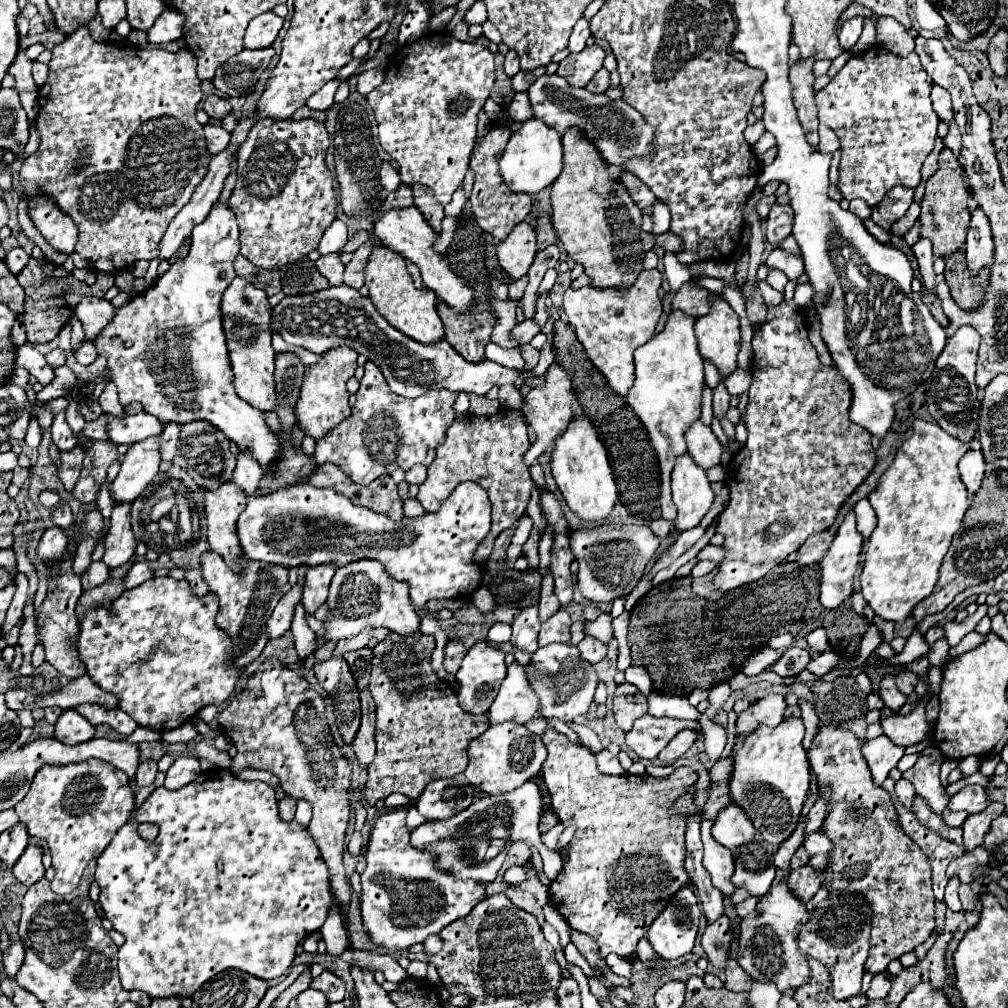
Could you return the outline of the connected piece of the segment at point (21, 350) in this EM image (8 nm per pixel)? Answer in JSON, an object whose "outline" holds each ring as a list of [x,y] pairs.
{"outline":[[[20,345],[16,347],[16,367],[24,367],[30,375],[34,375],[38,379],[38,383],[48,385],[54,379],[54,371],[50,369],[50,365],[46,363],[44,355],[40,351],[36,351],[32,345]]]}

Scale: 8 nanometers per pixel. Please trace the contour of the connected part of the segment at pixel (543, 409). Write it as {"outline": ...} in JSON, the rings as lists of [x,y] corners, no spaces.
{"outline":[[[556,363],[550,365],[548,373],[546,373],[546,385],[540,389],[532,389],[526,397],[524,397],[524,407],[522,413],[528,421],[530,429],[534,431],[534,441],[530,443],[528,451],[524,453],[524,463],[530,467],[534,461],[538,461],[538,457],[550,449],[556,443],[556,437],[560,437],[560,433],[564,433],[564,429],[568,427],[568,421],[572,419],[572,381],[568,379],[566,371],[562,367],[558,367]]]}

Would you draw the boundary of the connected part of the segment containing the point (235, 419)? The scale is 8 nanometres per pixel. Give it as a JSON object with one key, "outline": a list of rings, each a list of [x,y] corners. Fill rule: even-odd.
{"outline":[[[218,199],[208,217],[192,229],[190,247],[190,253],[182,261],[170,265],[170,269],[164,275],[160,275],[152,287],[130,299],[128,305],[116,307],[112,321],[102,329],[100,337],[96,337],[94,341],[96,351],[100,357],[108,359],[106,369],[108,373],[112,373],[112,381],[118,387],[122,407],[140,401],[148,413],[156,415],[160,421],[166,423],[174,421],[182,425],[194,419],[204,419],[216,425],[240,449],[250,449],[262,467],[270,465],[278,457],[278,439],[274,437],[272,429],[264,423],[262,413],[236,395],[232,387],[232,371],[222,331],[220,299],[228,283],[236,277],[232,261],[240,253],[238,225],[228,201]]]}

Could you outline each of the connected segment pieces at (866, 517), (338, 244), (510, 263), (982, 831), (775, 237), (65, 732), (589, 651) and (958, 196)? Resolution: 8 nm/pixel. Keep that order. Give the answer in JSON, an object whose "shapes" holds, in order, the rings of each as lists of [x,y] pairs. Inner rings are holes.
{"shapes":[[[[860,499],[856,505],[854,505],[854,513],[858,517],[858,531],[864,535],[864,537],[870,537],[870,533],[874,531],[876,527],[876,515],[874,515],[874,509],[870,505],[868,499]]],[[[336,219],[322,235],[322,241],[320,241],[320,255],[328,255],[328,253],[340,253],[344,243],[348,241],[348,229],[346,229],[346,223]]],[[[522,221],[520,225],[514,225],[512,233],[496,247],[496,253],[502,269],[512,279],[520,279],[522,275],[528,273],[536,255],[534,229],[526,221]]],[[[990,803],[982,813],[976,815],[968,815],[968,819],[964,821],[962,829],[964,829],[964,847],[966,851],[976,849],[978,845],[982,845],[984,835],[990,831],[990,823],[1000,817],[1004,811],[1002,803]]],[[[776,203],[770,209],[770,215],[766,219],[766,239],[768,239],[768,243],[772,243],[774,247],[780,247],[782,241],[792,231],[792,221],[794,221],[792,207]]],[[[66,709],[54,725],[54,737],[64,745],[76,745],[92,739],[94,727],[76,709]]],[[[584,637],[578,643],[578,649],[580,649],[582,659],[586,659],[588,663],[598,663],[606,655],[606,645],[594,637]]],[[[944,147],[938,157],[938,171],[928,179],[926,193],[920,203],[920,207],[922,207],[920,235],[928,237],[932,241],[936,257],[944,257],[944,255],[954,253],[964,247],[966,229],[970,223],[970,211],[968,211],[966,201],[968,201],[968,187],[964,183],[964,169],[958,163],[956,155],[948,147]]]]}

